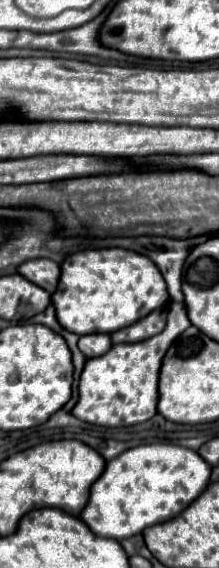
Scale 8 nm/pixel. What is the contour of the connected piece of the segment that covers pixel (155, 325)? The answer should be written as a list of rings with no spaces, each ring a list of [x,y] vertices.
[[[161,306],[159,310],[153,310],[151,314],[147,314],[147,318],[141,318],[139,322],[135,322],[131,326],[113,332],[111,340],[113,340],[113,344],[141,342],[141,340],[147,340],[147,338],[163,332],[165,324],[167,324],[167,308]]]

